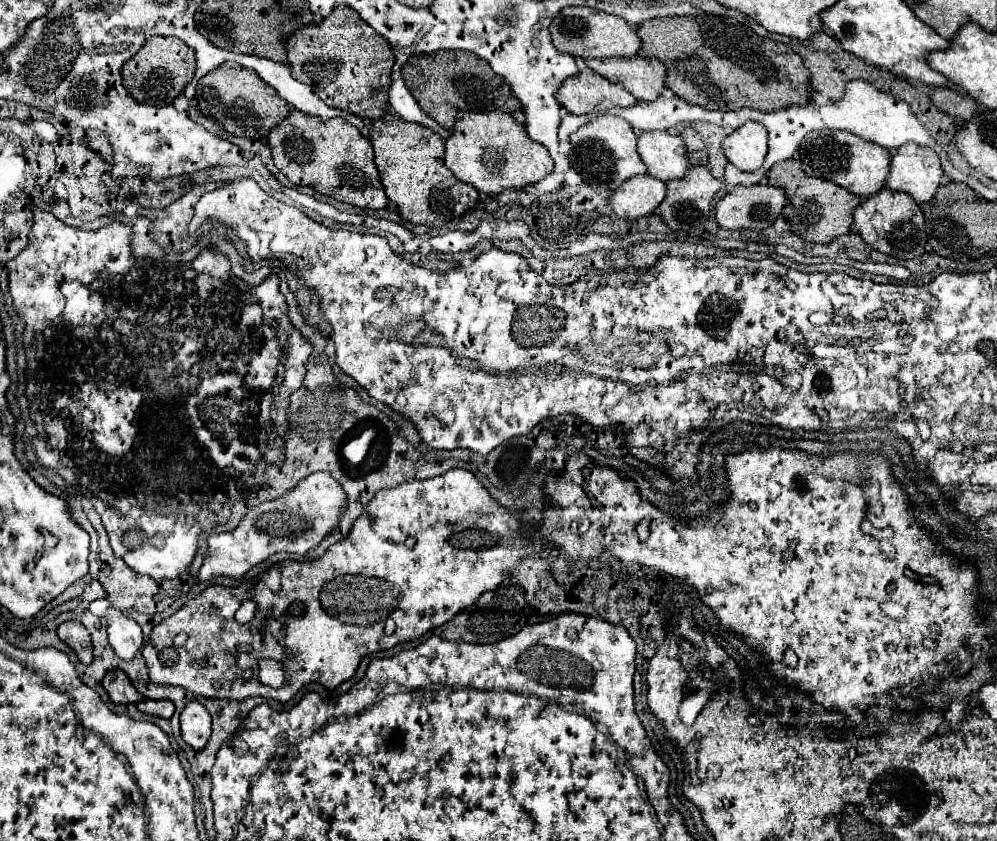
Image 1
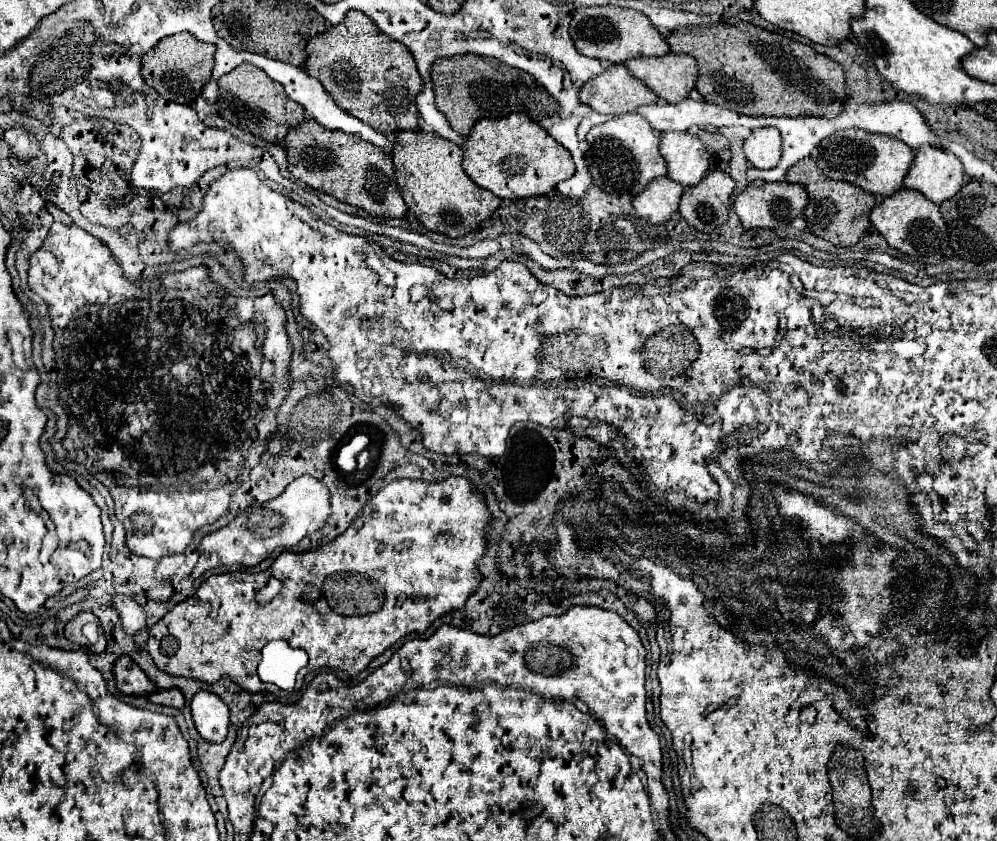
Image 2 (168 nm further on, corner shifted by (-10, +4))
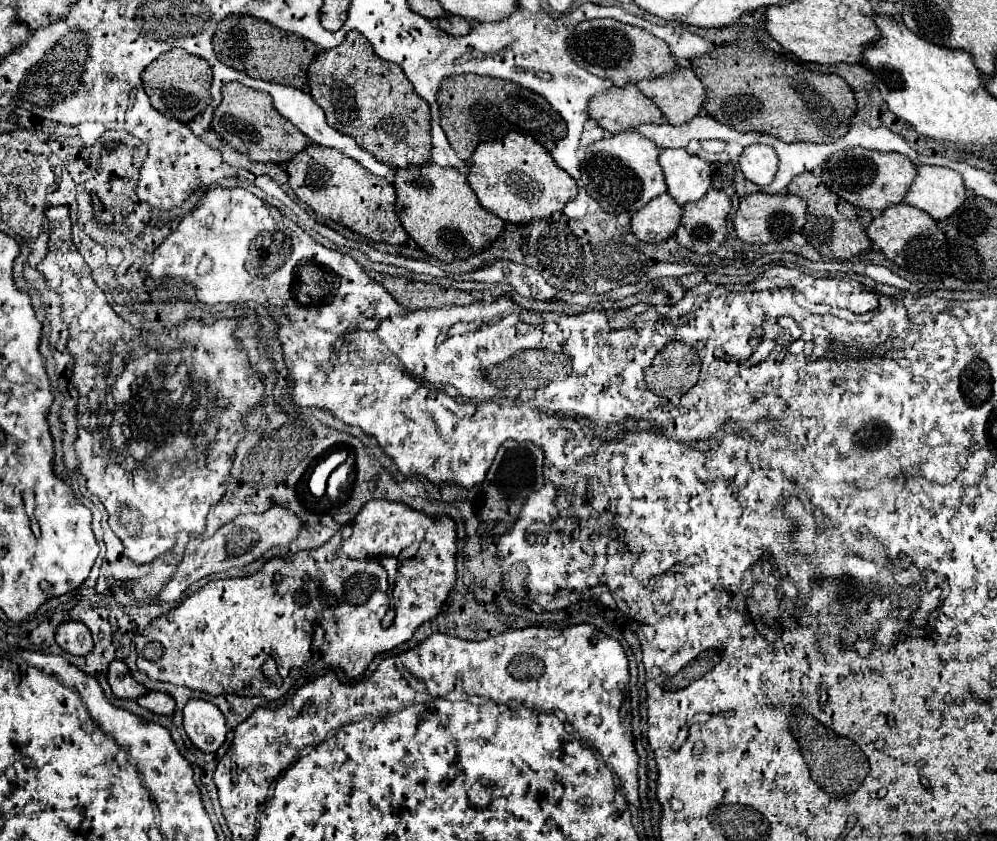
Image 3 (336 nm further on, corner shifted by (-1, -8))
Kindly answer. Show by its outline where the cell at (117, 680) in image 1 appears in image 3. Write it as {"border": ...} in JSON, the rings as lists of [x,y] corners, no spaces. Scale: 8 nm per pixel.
{"border":[[[115,660],[115,662],[109,664],[109,676],[107,676],[107,680],[109,680],[109,686],[111,686],[111,690],[113,690],[113,694],[117,698],[137,700],[139,696],[147,694],[147,690],[131,678],[129,668],[121,660]]]}

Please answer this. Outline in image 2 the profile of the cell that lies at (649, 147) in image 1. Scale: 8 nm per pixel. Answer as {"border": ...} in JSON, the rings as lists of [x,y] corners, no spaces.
{"border":[[[664,132],[660,154],[668,164],[668,176],[684,188],[698,184],[710,168],[710,154],[704,144],[688,132]]]}

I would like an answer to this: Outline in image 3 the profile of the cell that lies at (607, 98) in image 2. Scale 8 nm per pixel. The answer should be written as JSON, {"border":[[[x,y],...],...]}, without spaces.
{"border":[[[635,84],[625,88],[611,86],[607,92],[595,94],[589,100],[587,114],[611,134],[635,128],[637,124],[663,122],[661,110]]]}

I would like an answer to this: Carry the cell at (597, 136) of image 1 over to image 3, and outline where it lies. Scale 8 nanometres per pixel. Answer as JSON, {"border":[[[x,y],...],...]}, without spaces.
{"border":[[[633,130],[613,134],[611,138],[601,138],[587,148],[585,162],[581,164],[581,182],[585,184],[587,194],[593,196],[605,212],[635,214],[651,198],[667,192],[657,156],[659,148]]]}

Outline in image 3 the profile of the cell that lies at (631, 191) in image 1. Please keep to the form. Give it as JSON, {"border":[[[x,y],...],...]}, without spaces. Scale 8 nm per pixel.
{"border":[[[665,192],[647,202],[633,218],[631,230],[643,242],[661,242],[669,238],[681,220],[681,206]]]}

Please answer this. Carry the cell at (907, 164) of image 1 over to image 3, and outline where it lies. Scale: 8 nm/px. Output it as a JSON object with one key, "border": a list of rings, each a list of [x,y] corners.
{"border":[[[917,166],[915,180],[905,194],[909,206],[927,212],[933,220],[949,218],[967,198],[961,176],[943,166]]]}

